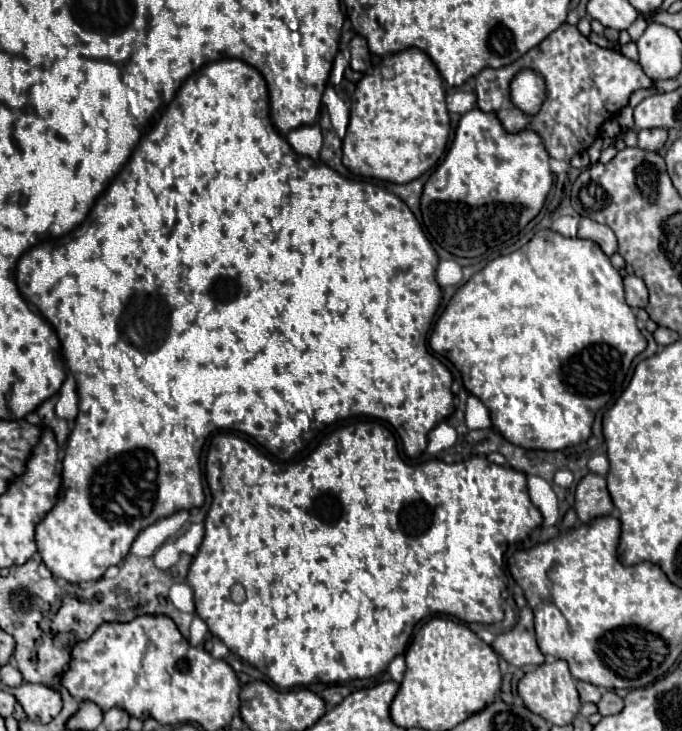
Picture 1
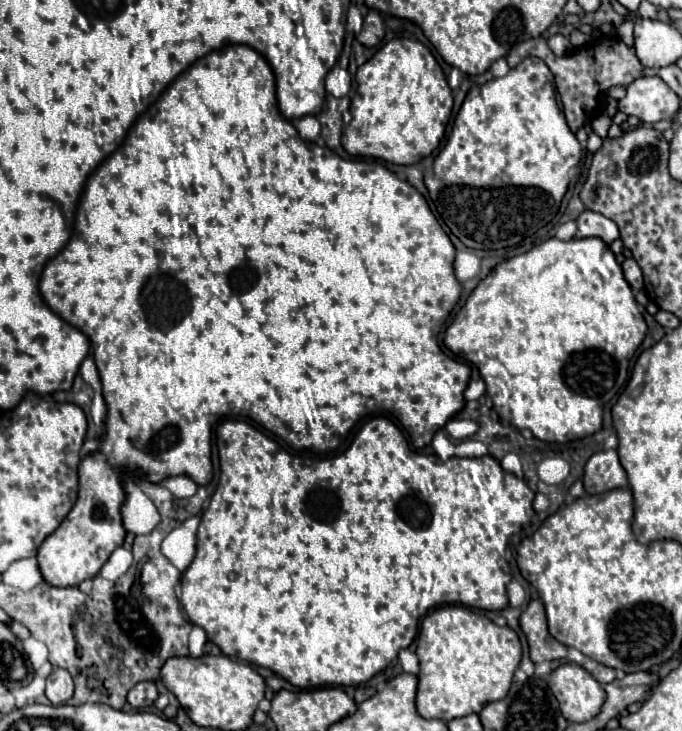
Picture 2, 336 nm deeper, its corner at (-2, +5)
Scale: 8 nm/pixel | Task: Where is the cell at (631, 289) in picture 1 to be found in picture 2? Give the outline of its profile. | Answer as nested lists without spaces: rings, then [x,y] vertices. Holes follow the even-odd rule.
[[[628,258],[628,260],[624,260],[622,268],[624,268],[624,278],[628,280],[628,284],[630,284],[634,290],[642,290],[644,280],[642,280],[642,270],[640,270],[640,266],[638,266],[632,258]]]

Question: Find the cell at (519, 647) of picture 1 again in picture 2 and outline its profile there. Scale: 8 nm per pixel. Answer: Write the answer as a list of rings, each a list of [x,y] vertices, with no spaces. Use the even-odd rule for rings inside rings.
[[[532,600],[528,608],[522,612],[520,628],[528,640],[530,660],[534,664],[544,660],[560,660],[566,656],[566,646],[554,640],[546,628],[544,604],[540,600]]]

